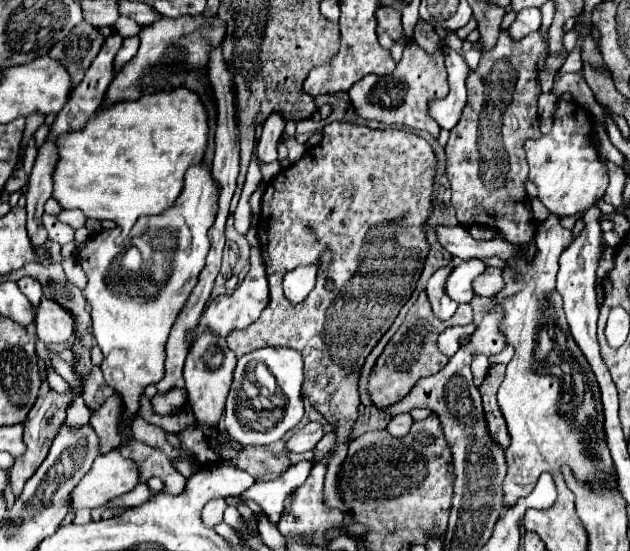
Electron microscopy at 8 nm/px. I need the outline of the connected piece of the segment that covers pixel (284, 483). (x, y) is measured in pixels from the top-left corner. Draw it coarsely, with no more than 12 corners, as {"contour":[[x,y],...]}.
{"contour":[[309,461],[291,465],[281,477],[257,481],[227,505],[251,499],[277,525],[287,495],[307,479]]}

